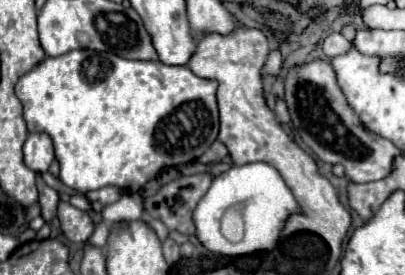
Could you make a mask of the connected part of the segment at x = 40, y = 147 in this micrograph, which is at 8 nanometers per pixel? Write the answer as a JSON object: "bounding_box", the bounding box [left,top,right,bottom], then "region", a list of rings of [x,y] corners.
{"bounding_box":[24,133,54,173],"region":[[[30,133],[24,143],[24,163],[36,173],[44,173],[48,171],[52,161],[54,161],[52,139],[46,133]]]}

